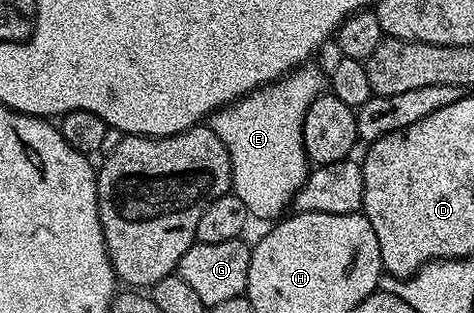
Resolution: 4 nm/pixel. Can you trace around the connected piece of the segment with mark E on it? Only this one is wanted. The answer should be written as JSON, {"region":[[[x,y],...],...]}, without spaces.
{"region":[[[314,66],[297,67],[283,79],[275,79],[251,95],[215,111],[208,120],[216,137],[224,141],[224,149],[228,149],[232,161],[232,193],[244,201],[255,220],[277,220],[293,204],[294,194],[306,180],[304,119],[316,97],[328,87],[324,71]]]}

